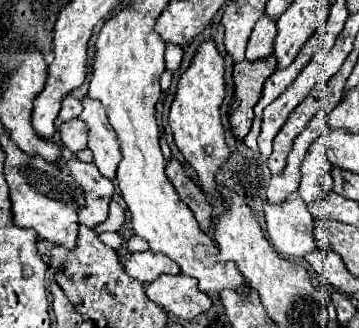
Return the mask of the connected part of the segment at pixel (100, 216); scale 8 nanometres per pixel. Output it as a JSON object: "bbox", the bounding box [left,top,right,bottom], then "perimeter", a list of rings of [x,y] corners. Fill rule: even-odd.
{"bbox":[66,156,114,228],"perimeter":[[[76,156],[68,160],[66,168],[84,192],[84,206],[80,206],[78,212],[80,224],[94,228],[108,218],[108,202],[114,194],[114,182],[104,178],[94,164],[80,162]]]}

